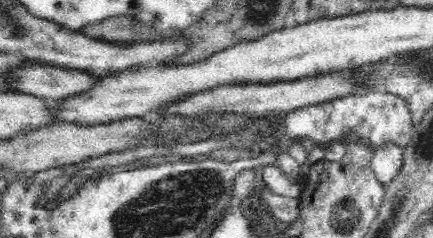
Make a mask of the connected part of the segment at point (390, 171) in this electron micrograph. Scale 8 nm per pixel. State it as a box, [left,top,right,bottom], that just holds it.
[371,144,405,187]

